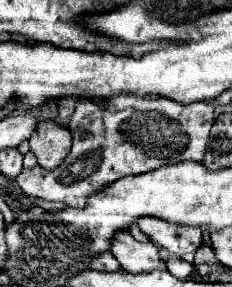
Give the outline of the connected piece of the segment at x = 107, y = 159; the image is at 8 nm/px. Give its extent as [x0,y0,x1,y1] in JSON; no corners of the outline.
[16,95,214,207]

